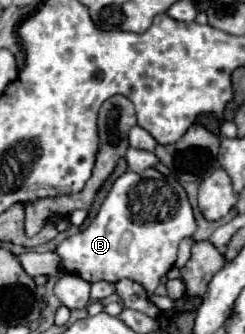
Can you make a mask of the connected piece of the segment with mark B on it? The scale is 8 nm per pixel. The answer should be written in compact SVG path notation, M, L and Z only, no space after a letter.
M148 168L142 174L122 174L114 182L90 226L68 236L54 248L54 252L58 254L64 272L76 274L86 282L136 280L144 284L152 302L160 310L170 310L174 302L170 298L154 296L154 290L160 284L160 278L174 266L180 240L192 236L194 230L196 222L186 190L174 178L160 174L156 168Z

